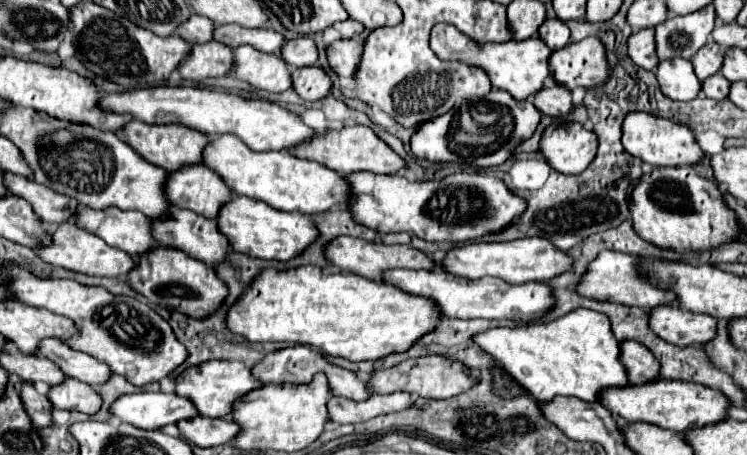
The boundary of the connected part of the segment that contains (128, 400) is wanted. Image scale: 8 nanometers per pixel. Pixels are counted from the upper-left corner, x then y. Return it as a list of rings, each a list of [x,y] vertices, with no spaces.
[[[140,391],[122,395],[110,405],[110,413],[120,421],[140,429],[156,429],[198,415],[196,407],[190,405],[190,399],[178,397],[174,393],[168,395],[162,391]]]

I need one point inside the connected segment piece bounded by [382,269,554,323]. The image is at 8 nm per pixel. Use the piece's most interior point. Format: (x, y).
(490, 298)

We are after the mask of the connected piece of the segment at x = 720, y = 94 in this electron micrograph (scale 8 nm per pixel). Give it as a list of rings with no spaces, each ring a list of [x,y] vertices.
[[[716,73],[714,77],[708,77],[702,83],[702,95],[710,99],[724,99],[728,95],[728,87],[730,87],[730,81],[726,81],[720,73]]]

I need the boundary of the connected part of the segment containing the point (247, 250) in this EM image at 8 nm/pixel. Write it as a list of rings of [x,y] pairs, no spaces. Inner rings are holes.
[[[236,197],[222,205],[222,211],[218,211],[216,217],[216,225],[218,231],[228,239],[232,251],[278,261],[296,257],[318,235],[310,217],[302,213],[278,213],[278,209],[270,209],[270,205],[262,205],[262,201],[250,201],[250,197]]]

